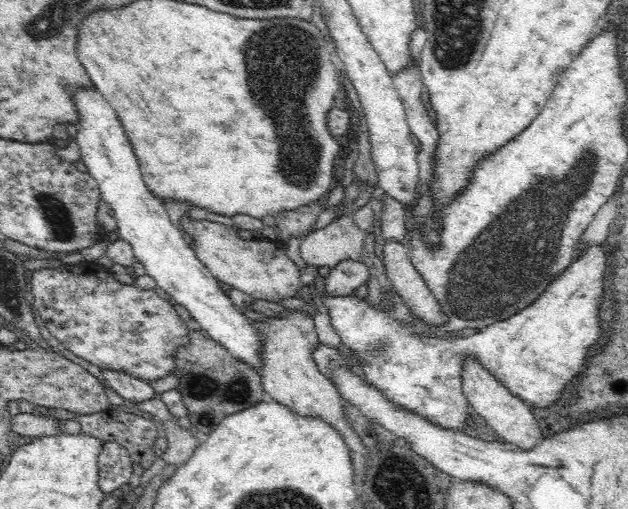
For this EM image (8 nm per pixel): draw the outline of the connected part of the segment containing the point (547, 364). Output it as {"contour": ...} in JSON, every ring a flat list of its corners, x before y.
{"contour":[[593,249,593,251,583,251,579,257,577,257,577,263,567,271,567,267,563,267,563,271,559,271,559,275,551,275,551,279,547,279,547,283,543,283,543,287,539,287,539,295,535,295,535,299,531,299,531,303,527,303,527,307,519,307,519,311,511,311,511,315,503,315,503,319,495,319,495,323,487,323,487,327,477,333,475,337,469,337,469,339,459,339,457,336,457,341,453,341,453,335,451,336,429,336,427,338,421,338,419,335,412,334,410,331,406,331,406,327,399,325,394,319,388,318,387,313,381,308,377,308,367,300,367,298,357,296,357,294,351,294,343,297,335,297,323,300,323,303,327,306,330,313,330,323,334,327,337,335,341,338,341,342,346,345,347,348,352,349,356,353,359,361,362,361,361,370,365,375,365,378,369,383,375,385,379,388,389,400,397,402,397,404,402,405,406,409,417,413,418,415,423,415,427,417,427,421,437,423,443,426,443,429,459,429,467,419,467,413,469,411,469,405,467,405,467,398,465,397,463,389,461,389,461,363,465,361,465,357,478,357,480,359,481,366,487,367,498,381,501,381,512,394,516,397,523,397,527,401,531,401,531,407,539,405,549,405,551,401,555,401,559,395,561,395,561,387,565,383,569,383,577,373,579,369,583,369,587,363,585,363,585,355,589,351,589,347,595,343,595,339,599,339,599,299,601,299,601,293,604,293,604,284,606,279,607,268,610,267,611,257,605,257,605,253,601,249]]}

